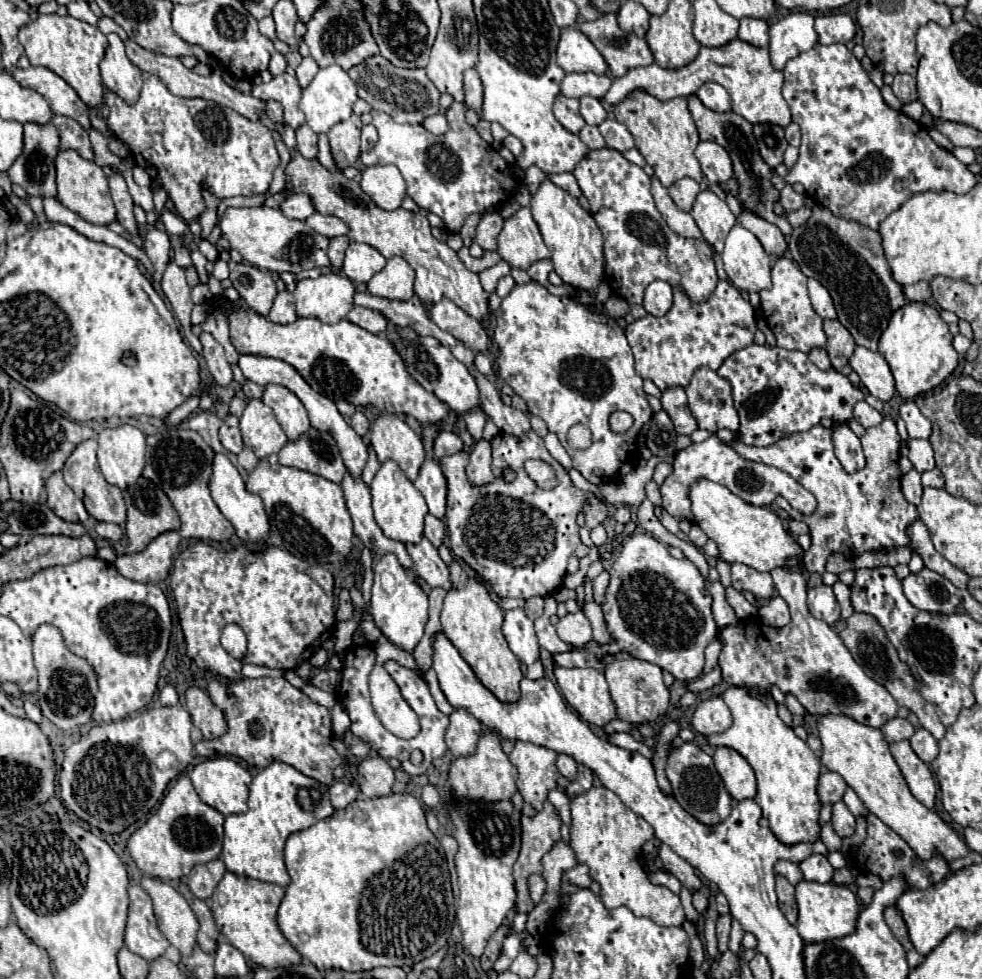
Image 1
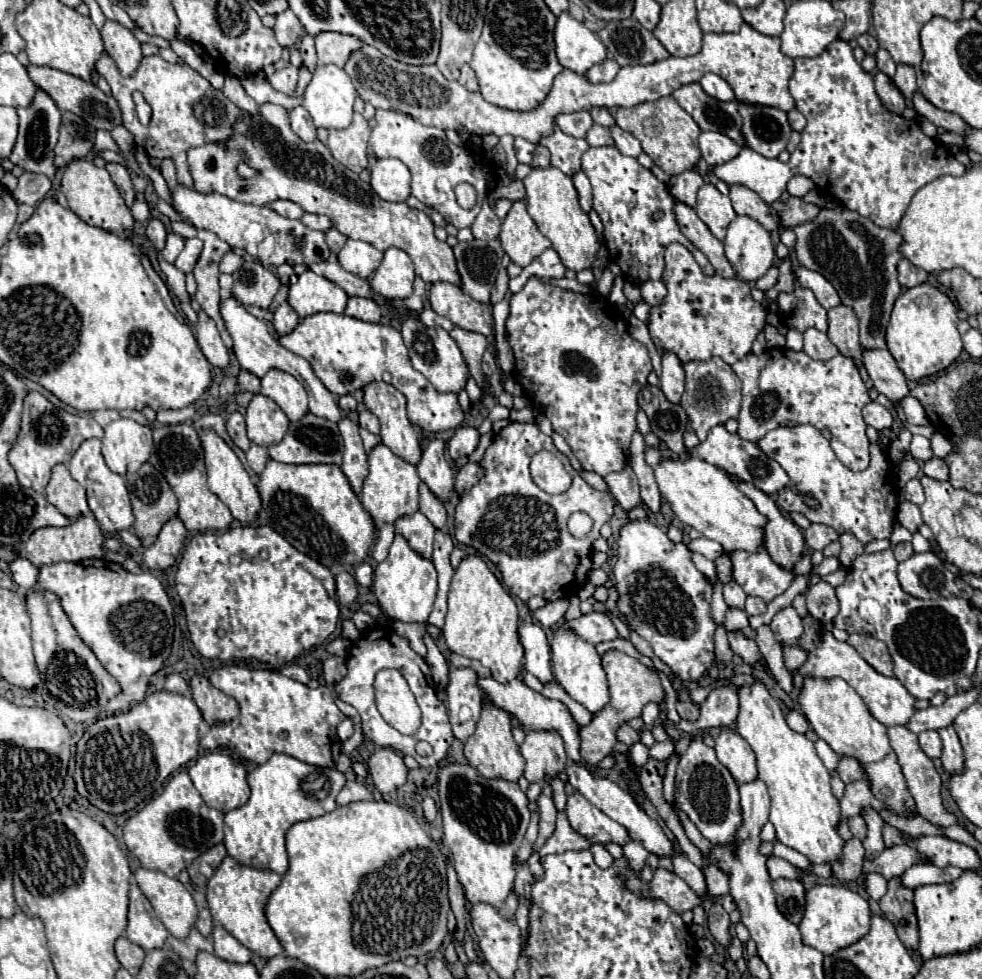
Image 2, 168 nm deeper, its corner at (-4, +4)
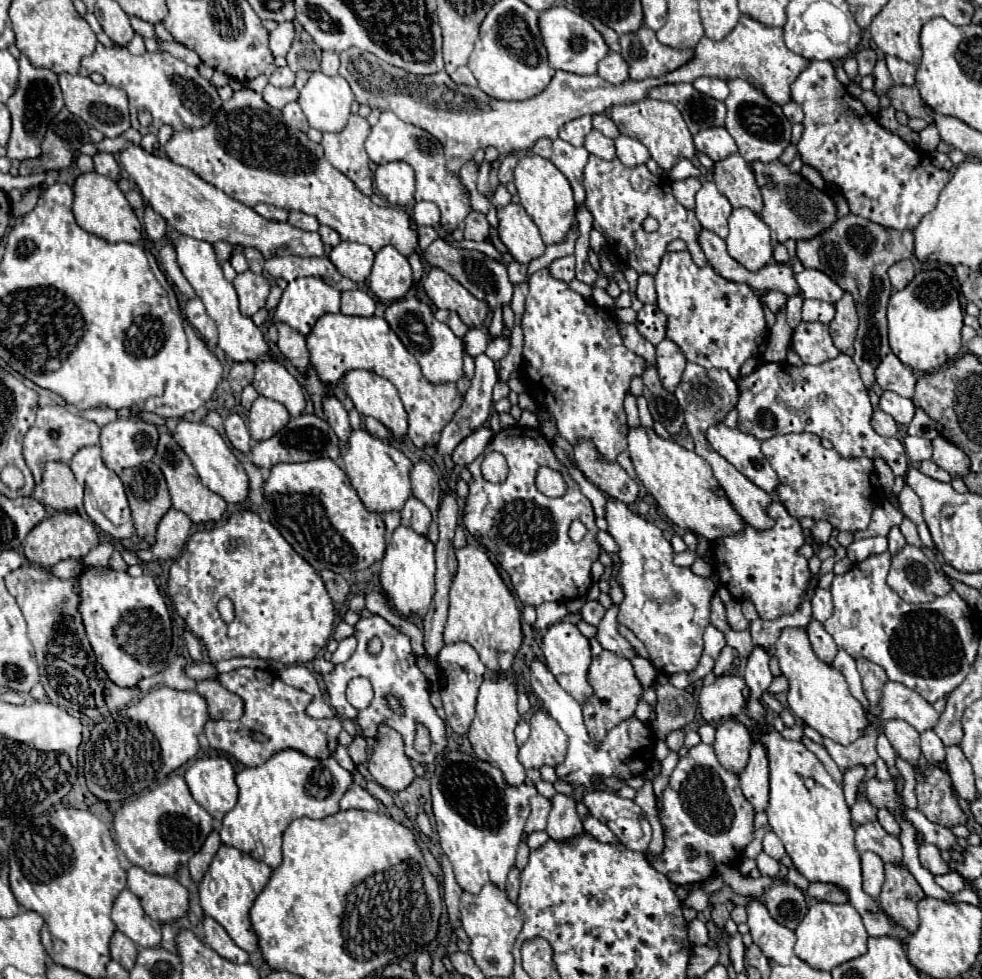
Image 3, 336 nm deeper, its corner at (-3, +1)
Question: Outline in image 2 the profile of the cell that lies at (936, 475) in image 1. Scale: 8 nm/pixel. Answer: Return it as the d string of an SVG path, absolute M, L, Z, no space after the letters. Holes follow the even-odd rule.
M929 459L925 465L923 465L923 473L931 479L937 479L937 481L947 481L949 479L949 467L943 459Z

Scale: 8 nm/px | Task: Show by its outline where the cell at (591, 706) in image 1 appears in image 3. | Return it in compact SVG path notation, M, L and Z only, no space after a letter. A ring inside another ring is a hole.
M558 622L550 626L542 638L542 654L544 654L544 664L546 668L556 676L558 684L580 704L588 700L592 694L592 686L588 682L588 666L592 662L592 652L590 652L590 642L580 634L576 624L572 622Z

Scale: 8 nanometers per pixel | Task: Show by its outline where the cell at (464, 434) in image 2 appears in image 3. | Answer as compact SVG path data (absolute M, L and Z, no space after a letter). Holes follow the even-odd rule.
M482 426L478 430L474 430L468 438L464 438L456 450L452 452L452 460L458 466L468 466L476 456L480 456L484 452L484 448L490 444L492 440L492 430Z

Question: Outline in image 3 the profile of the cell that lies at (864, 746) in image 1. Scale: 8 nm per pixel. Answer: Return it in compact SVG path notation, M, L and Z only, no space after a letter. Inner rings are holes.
M784 628L776 642L776 658L782 676L788 680L788 706L792 714L838 744L850 744L862 736L862 730L868 722L862 704L850 694L844 676L814 654L806 630Z

